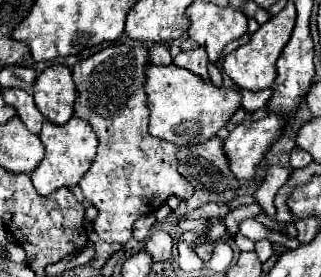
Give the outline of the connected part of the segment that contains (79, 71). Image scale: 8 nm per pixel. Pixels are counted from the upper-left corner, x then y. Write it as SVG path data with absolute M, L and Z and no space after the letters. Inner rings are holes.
M115 44L77 62L73 68L77 86L75 116L87 120L99 136L97 158L81 178L79 186L85 198L99 208L93 228L105 242L125 244L131 238L133 222L137 218L153 214L169 196L189 200L195 192L177 172L175 154L179 148L171 142L153 138L147 132L149 110L147 94L143 90L147 64L147 48Z

